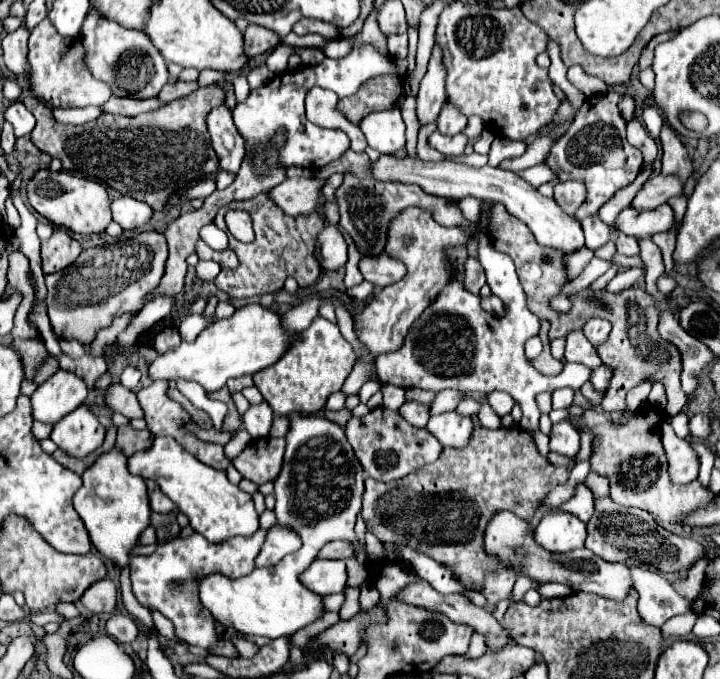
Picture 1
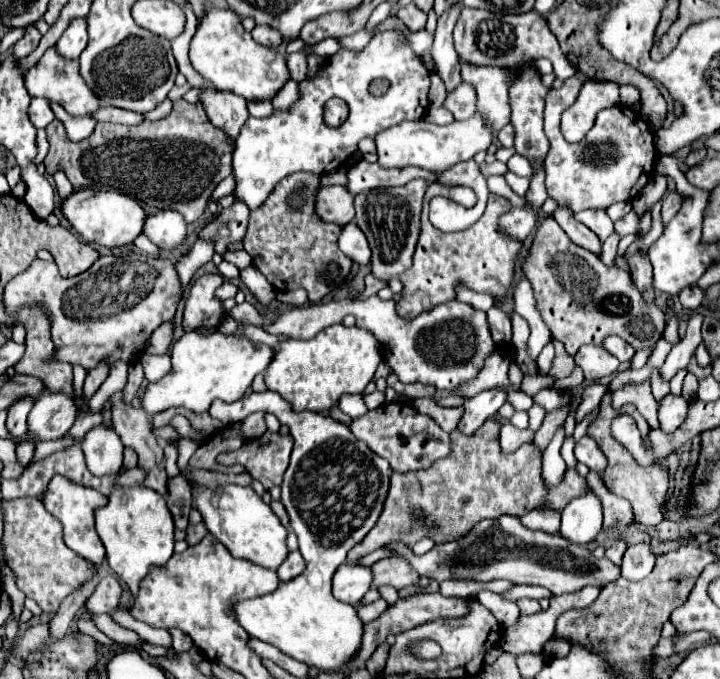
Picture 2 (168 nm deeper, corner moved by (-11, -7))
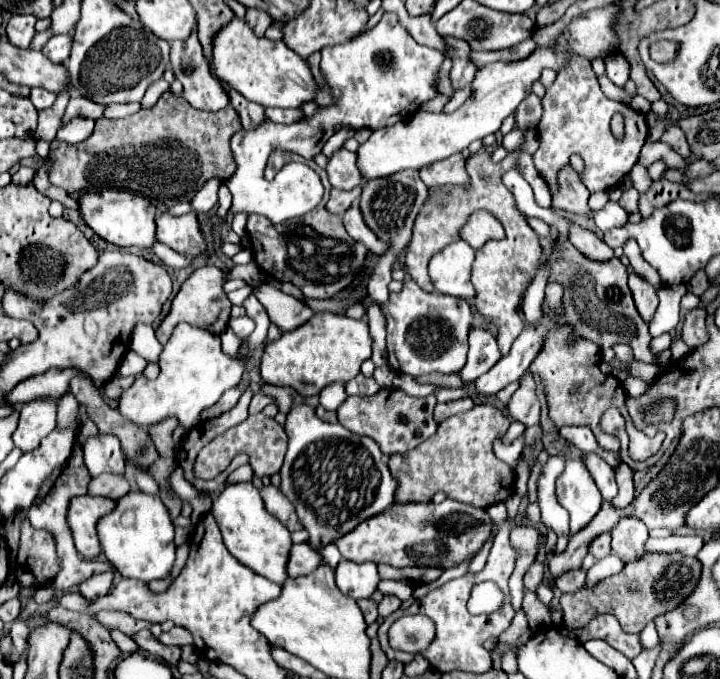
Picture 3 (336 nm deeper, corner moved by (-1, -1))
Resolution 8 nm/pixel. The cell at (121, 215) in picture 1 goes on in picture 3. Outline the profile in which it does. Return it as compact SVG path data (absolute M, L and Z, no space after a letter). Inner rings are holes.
M191 211L181 217L163 213L157 217L157 241L169 245L173 251L199 257L205 251L205 237L197 223L197 213Z

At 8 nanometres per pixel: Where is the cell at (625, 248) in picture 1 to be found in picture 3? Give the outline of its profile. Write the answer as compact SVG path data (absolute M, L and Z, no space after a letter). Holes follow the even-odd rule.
M635 273L629 275L629 287L633 291L633 299L635 299L635 307L637 307L639 315L649 323L659 305L657 289L653 289L653 285L649 285L645 279L641 279Z

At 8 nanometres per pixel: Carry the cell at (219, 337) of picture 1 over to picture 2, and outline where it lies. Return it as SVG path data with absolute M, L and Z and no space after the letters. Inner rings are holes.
M185 333L171 351L171 371L157 383L149 383L143 395L143 409L153 415L169 407L185 407L195 413L207 411L213 399L237 401L251 385L257 373L263 373L273 361L273 349L269 345L255 345L247 337L213 333L209 337L197 333Z

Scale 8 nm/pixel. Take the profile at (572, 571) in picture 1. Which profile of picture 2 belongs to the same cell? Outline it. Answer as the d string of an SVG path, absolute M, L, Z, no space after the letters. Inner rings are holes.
M501 515L499 519L485 519L485 521L477 523L473 527L473 531L469 535L465 535L463 539L457 539L457 541L445 543L445 545L437 545L423 557L415 557L411 553L411 549L405 545L391 545L391 547L397 549L397 555L407 557L419 575L435 579L437 583L441 583L445 579L485 581L485 583L495 581L495 579L507 579L515 585L539 585L539 587L547 587L553 595L563 595L563 593L575 593L589 585L603 589L603 587L607 587L607 583L615 583L615 579L621 577L621 569L607 557L597 559L591 551L563 539L559 533L549 535L543 531L531 531L517 517L511 517L511 515Z

